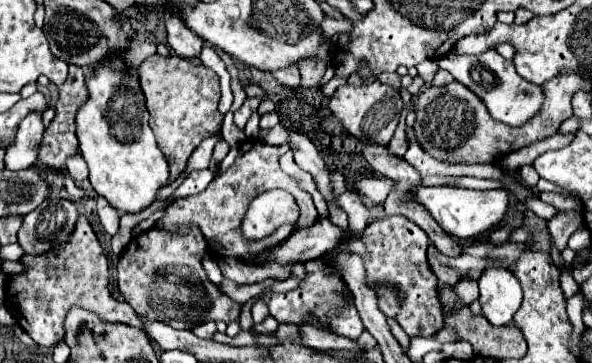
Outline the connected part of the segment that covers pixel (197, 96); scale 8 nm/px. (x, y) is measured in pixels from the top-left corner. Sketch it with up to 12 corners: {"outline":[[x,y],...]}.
{"outline":[[150,56],[140,88],[170,182],[222,128],[220,80]]}

